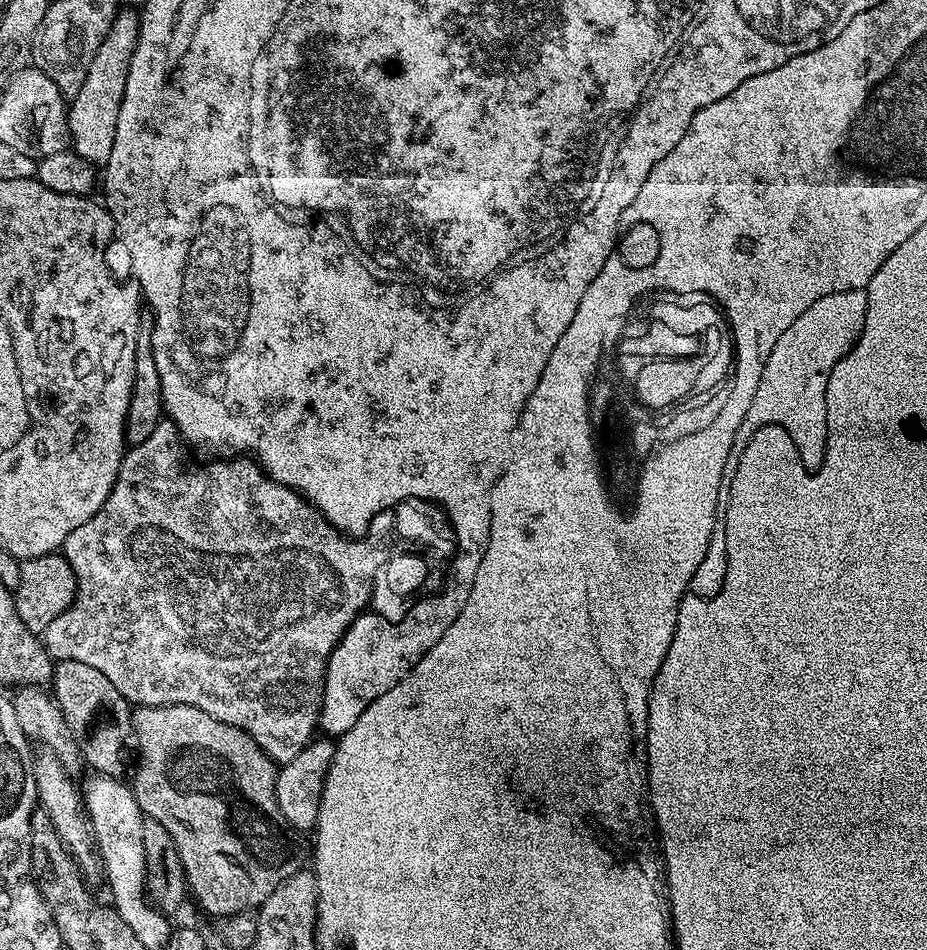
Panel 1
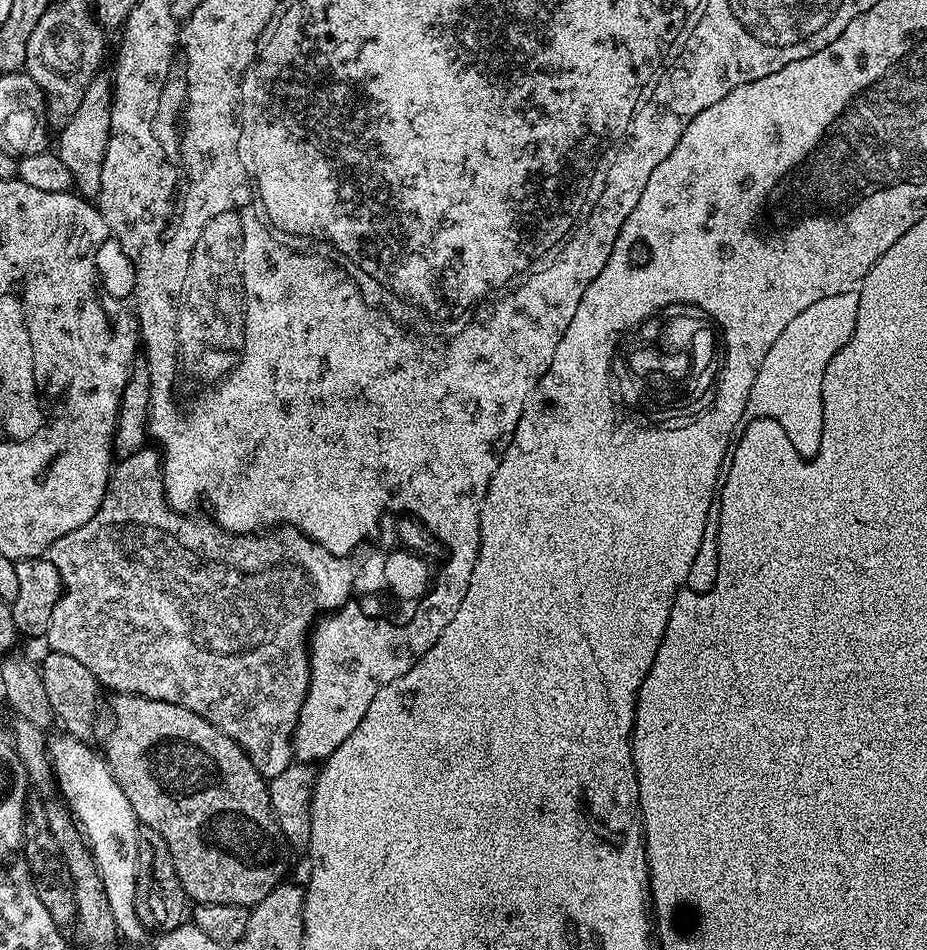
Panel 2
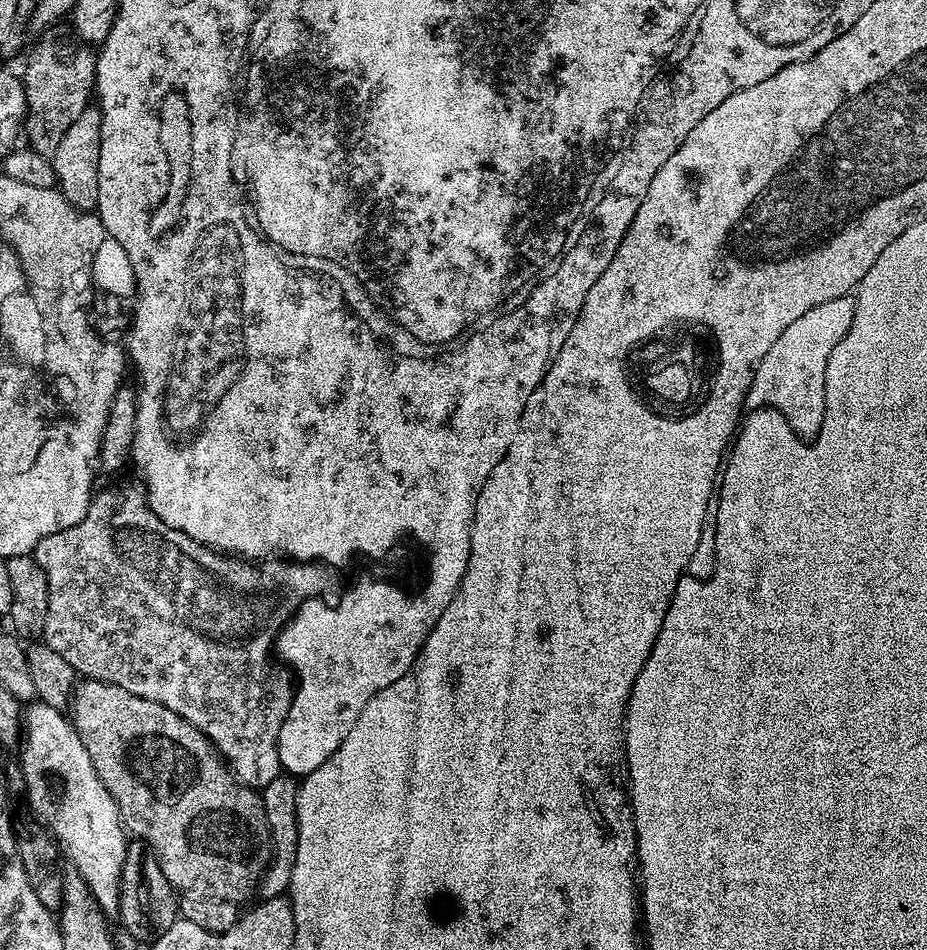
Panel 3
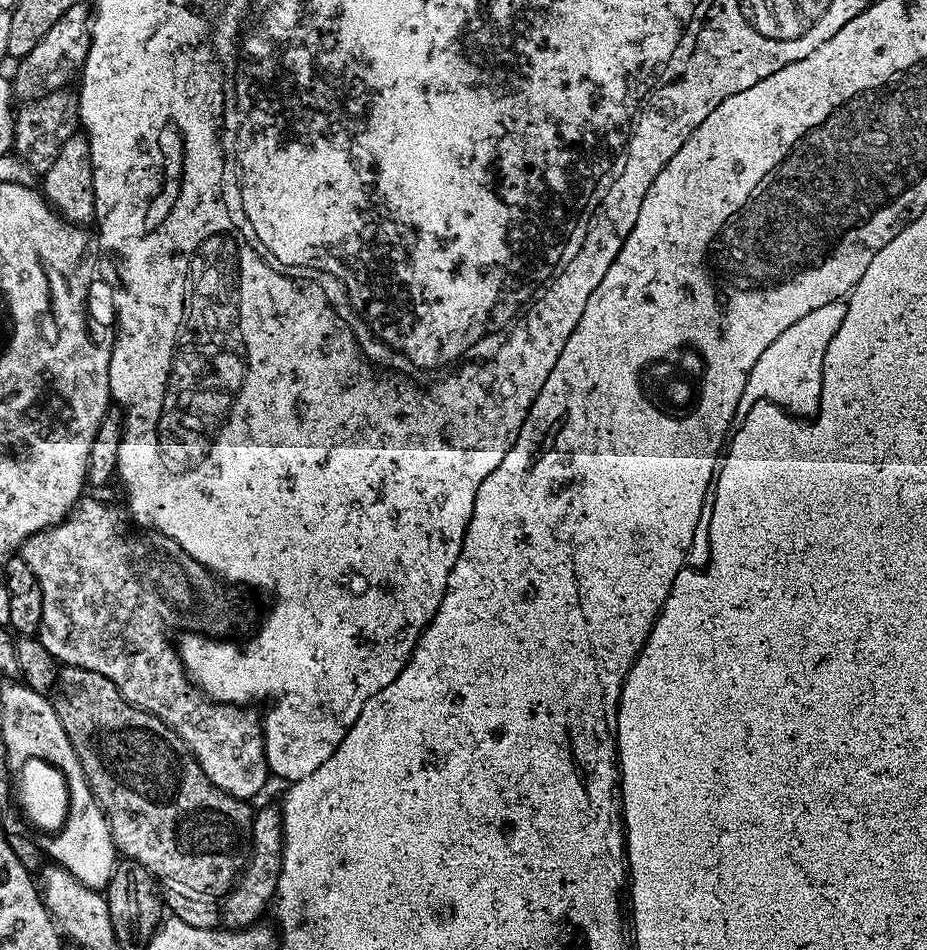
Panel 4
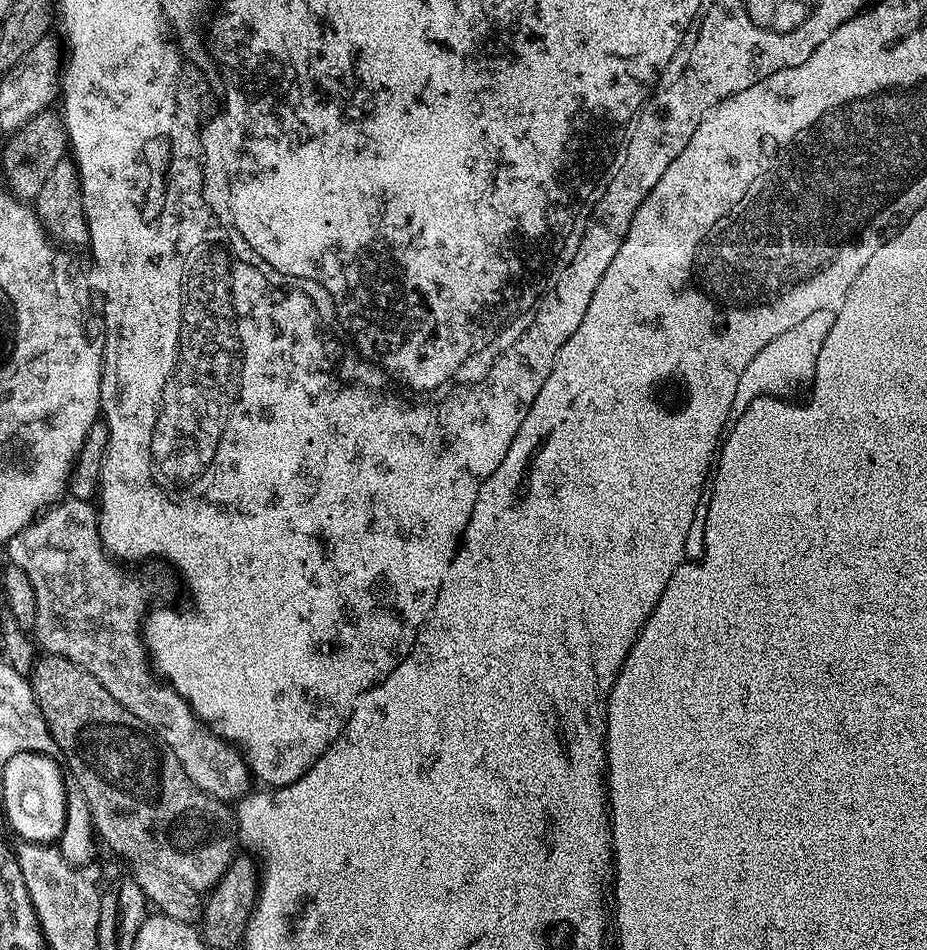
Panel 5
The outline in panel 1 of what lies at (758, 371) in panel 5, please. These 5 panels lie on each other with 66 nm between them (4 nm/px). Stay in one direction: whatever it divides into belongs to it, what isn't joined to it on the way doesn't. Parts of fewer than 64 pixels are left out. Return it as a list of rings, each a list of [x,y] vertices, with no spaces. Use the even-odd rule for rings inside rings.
[[[846,288],[826,294],[826,298],[818,298],[810,310],[794,318],[794,326],[790,326],[790,330],[774,342],[770,358],[764,360],[762,378],[754,390],[754,402],[750,402],[750,410],[746,410],[742,426],[738,426],[734,434],[738,444],[730,446],[730,454],[724,457],[724,468],[736,468],[743,462],[743,455],[753,445],[754,434],[762,430],[762,426],[791,433],[802,458],[812,462],[814,471],[820,468],[820,460],[824,460],[829,449],[829,439],[826,438],[826,382],[830,378],[830,370],[838,366],[840,359],[853,348],[862,334],[867,305],[867,291]]]

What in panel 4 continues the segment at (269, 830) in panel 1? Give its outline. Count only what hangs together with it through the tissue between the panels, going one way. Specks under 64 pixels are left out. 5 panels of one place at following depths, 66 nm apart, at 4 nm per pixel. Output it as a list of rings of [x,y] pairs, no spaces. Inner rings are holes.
[[[61,667],[58,672],[58,679],[54,685],[54,703],[58,714],[58,719],[62,722],[62,727],[66,730],[66,735],[70,738],[70,743],[74,748],[74,753],[81,760],[82,770],[85,780],[89,784],[94,799],[100,804],[101,810],[108,820],[108,828],[112,832],[115,851],[123,854],[129,860],[137,860],[153,876],[159,878],[167,886],[175,886],[183,890],[188,896],[207,896],[209,898],[223,898],[232,891],[239,875],[244,871],[246,857],[250,852],[250,841],[252,838],[252,822],[254,819],[254,808],[249,801],[239,800],[222,790],[218,790],[206,778],[204,771],[200,769],[199,762],[188,750],[184,739],[166,727],[156,716],[149,712],[143,712],[130,702],[122,698],[122,694],[110,682],[110,678],[102,678],[102,674],[94,674],[94,670],[85,668]]]

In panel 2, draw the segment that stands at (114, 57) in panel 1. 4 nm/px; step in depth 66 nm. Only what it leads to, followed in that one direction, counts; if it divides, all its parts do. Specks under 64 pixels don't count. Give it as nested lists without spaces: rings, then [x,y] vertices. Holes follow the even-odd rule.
[[[97,74],[86,86],[86,94],[82,94],[82,102],[78,102],[78,110],[74,110],[74,118],[59,129],[60,161],[70,170],[72,188],[85,198],[96,198],[102,186],[102,162],[106,158],[106,146],[110,138],[110,118],[112,117],[112,81],[104,74]]]

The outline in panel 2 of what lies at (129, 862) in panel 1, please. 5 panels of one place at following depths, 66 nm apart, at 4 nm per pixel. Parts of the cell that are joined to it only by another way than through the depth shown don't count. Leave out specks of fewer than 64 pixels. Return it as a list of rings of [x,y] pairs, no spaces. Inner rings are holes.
[[[66,733],[64,756],[56,762],[48,762],[51,773],[62,794],[66,810],[76,824],[84,844],[91,852],[91,856],[99,870],[100,881],[106,892],[107,902],[110,905],[111,917],[117,920],[134,920],[139,913],[132,905],[130,907],[131,877],[125,865],[114,863],[114,852],[124,850],[128,846],[127,838],[134,837],[140,828],[139,820],[133,812],[133,807],[123,794],[108,768],[107,761],[96,749],[92,750],[82,742],[77,735]],[[116,876],[126,876],[123,880],[116,880]]]

